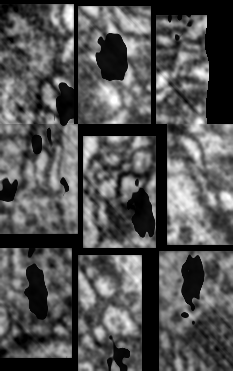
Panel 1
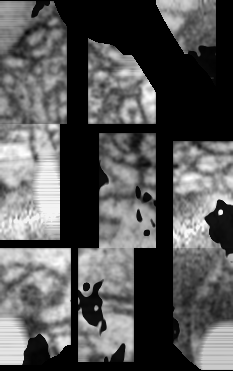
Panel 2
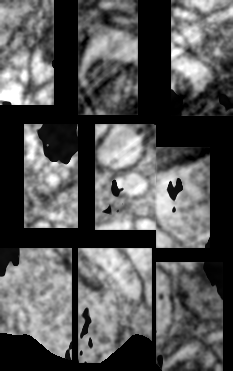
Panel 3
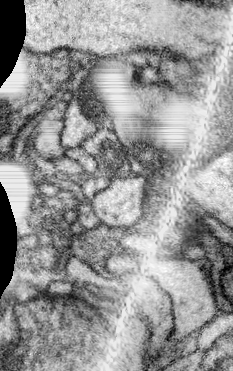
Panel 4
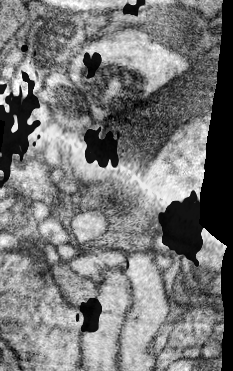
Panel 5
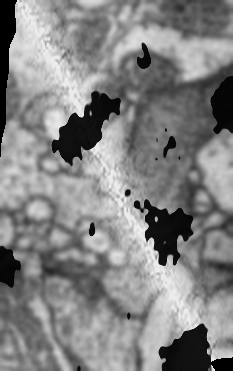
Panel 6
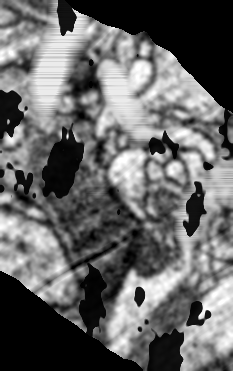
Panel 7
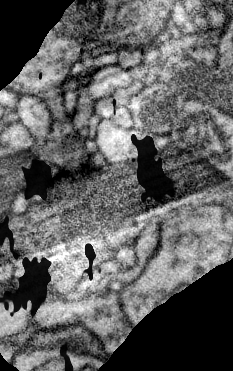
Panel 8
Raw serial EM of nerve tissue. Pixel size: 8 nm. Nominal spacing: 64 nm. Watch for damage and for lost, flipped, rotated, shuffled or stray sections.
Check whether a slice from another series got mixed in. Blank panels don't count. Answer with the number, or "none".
1

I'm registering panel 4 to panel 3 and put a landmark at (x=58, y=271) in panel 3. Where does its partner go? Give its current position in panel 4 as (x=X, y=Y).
(x=92, y=320)

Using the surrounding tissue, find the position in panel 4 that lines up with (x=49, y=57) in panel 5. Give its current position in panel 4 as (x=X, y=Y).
(x=99, y=110)

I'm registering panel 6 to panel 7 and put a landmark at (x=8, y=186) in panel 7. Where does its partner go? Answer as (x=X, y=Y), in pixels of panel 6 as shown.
(x=193, y=210)

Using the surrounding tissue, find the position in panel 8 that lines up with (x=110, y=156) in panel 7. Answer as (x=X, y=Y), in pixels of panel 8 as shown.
(x=98, y=157)

